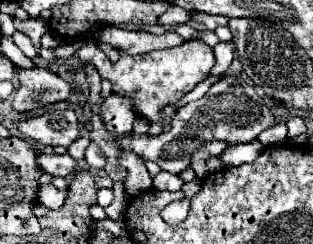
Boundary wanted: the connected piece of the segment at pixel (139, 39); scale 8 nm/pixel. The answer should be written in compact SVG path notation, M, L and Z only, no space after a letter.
M105 27L101 41L125 49L131 55L139 55L139 53L149 53L149 51L157 51L157 49L167 49L167 47L177 47L183 41L183 37L179 37L177 33L165 33L165 35L151 35L151 33L143 33L143 31L123 31L117 27Z

